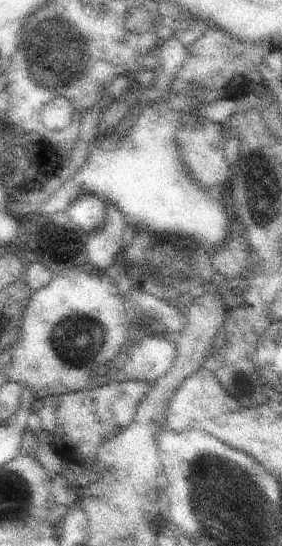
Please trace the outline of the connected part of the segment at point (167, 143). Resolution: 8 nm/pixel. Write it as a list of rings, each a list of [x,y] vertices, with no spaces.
[[[156,101],[138,109],[138,117],[128,123],[122,137],[96,137],[94,143],[88,145],[88,159],[82,163],[78,171],[66,171],[56,191],[44,201],[42,213],[52,215],[54,211],[68,211],[74,199],[82,195],[94,195],[102,203],[112,201],[126,217],[136,217],[136,223],[148,231],[182,231],[184,235],[202,243],[202,247],[210,247],[208,253],[218,251],[226,243],[228,237],[228,213],[220,205],[218,199],[212,199],[206,191],[198,189],[194,181],[184,171],[184,165],[176,147],[176,131],[180,129],[180,113],[170,105],[170,101]]]

